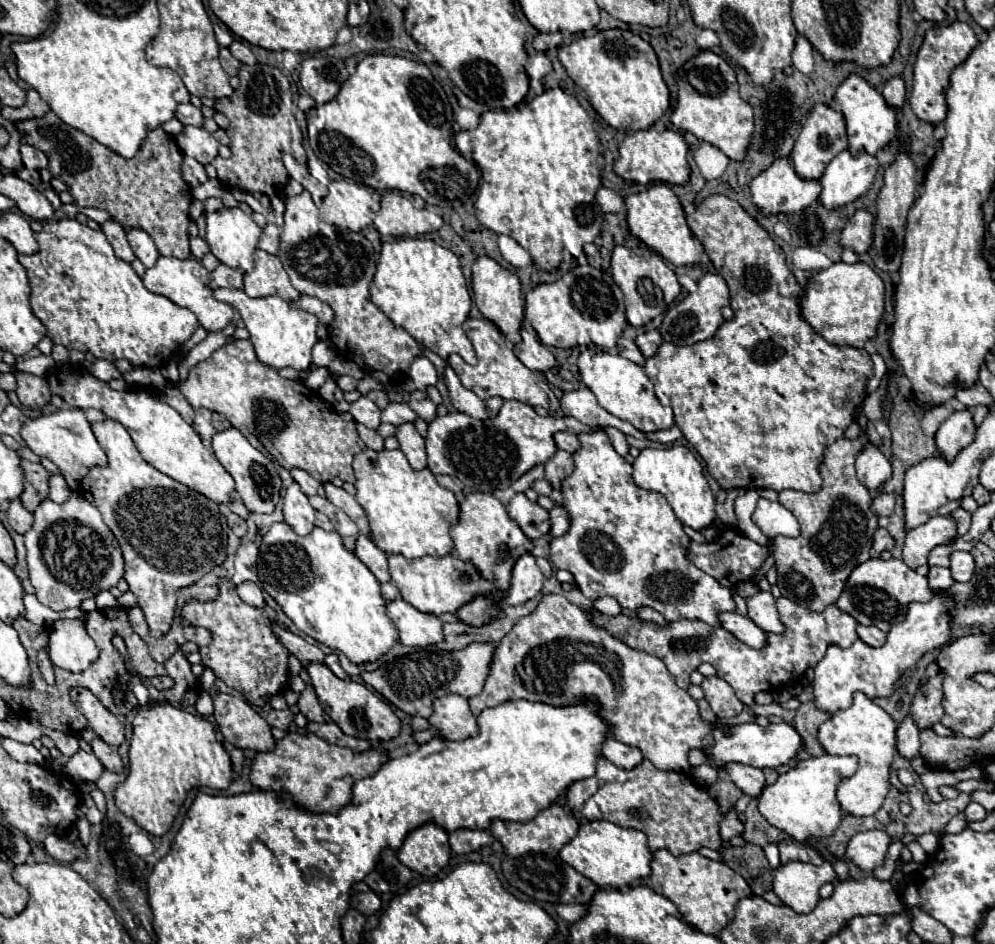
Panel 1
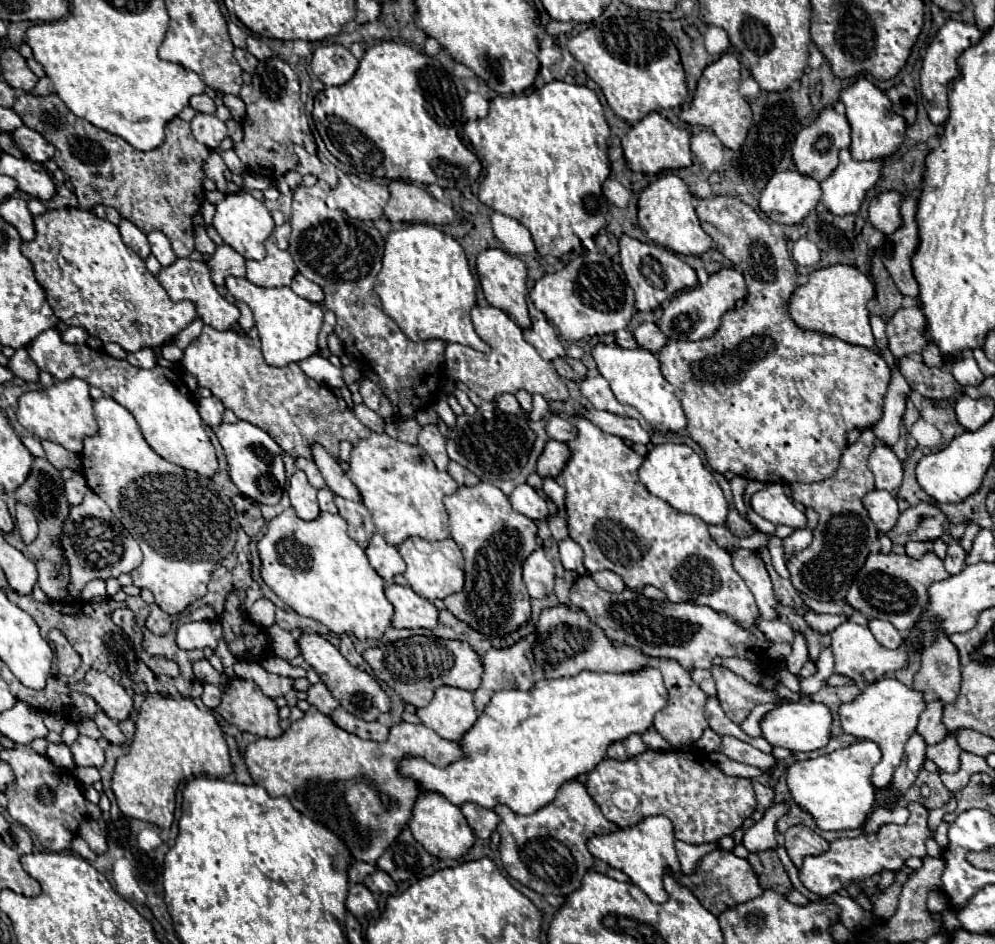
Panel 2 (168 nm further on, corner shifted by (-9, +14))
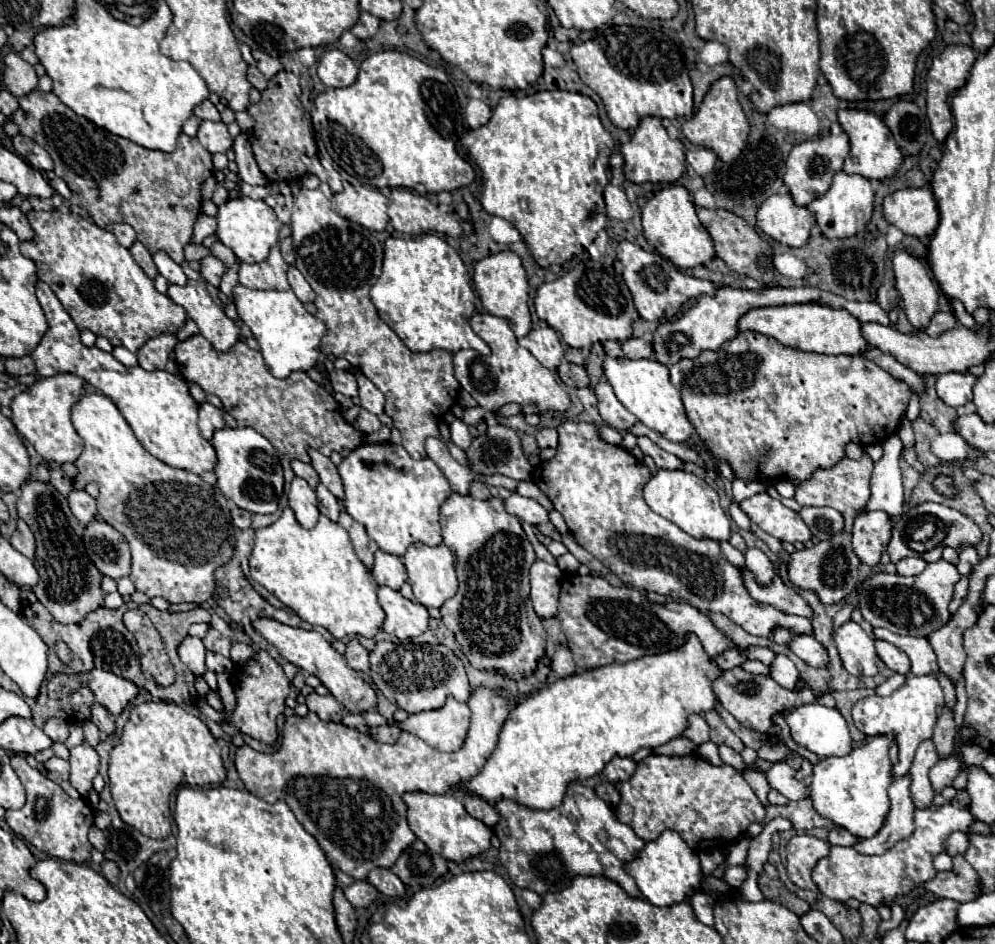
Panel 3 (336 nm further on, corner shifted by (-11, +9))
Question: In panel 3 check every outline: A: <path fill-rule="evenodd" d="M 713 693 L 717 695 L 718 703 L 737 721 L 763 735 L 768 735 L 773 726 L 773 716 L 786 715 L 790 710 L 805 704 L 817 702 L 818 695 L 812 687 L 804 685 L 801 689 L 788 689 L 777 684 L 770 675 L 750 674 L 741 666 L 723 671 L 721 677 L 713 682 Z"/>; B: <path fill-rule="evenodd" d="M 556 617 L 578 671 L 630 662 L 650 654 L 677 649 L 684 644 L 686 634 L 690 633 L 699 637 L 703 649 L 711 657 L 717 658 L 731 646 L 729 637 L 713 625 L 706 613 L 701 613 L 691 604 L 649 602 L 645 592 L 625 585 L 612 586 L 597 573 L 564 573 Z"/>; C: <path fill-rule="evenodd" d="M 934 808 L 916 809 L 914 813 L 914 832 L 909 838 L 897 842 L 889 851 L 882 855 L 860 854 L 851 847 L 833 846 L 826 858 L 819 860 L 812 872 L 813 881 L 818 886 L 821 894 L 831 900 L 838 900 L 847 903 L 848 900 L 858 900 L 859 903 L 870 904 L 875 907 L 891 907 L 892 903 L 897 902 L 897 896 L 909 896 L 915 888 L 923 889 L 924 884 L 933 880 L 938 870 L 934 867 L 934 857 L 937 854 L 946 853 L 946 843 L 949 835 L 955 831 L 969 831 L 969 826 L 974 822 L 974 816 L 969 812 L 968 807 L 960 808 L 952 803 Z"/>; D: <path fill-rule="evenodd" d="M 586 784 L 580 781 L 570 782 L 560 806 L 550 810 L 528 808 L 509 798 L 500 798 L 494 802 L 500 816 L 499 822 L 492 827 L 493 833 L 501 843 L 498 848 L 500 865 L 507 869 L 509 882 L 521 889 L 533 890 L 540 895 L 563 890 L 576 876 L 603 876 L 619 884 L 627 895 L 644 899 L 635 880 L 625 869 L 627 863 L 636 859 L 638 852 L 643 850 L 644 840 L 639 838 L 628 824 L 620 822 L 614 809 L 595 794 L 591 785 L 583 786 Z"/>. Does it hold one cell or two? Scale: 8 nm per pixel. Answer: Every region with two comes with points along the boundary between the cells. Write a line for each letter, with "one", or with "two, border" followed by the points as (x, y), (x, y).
A: one
B: one
C: one
D: one

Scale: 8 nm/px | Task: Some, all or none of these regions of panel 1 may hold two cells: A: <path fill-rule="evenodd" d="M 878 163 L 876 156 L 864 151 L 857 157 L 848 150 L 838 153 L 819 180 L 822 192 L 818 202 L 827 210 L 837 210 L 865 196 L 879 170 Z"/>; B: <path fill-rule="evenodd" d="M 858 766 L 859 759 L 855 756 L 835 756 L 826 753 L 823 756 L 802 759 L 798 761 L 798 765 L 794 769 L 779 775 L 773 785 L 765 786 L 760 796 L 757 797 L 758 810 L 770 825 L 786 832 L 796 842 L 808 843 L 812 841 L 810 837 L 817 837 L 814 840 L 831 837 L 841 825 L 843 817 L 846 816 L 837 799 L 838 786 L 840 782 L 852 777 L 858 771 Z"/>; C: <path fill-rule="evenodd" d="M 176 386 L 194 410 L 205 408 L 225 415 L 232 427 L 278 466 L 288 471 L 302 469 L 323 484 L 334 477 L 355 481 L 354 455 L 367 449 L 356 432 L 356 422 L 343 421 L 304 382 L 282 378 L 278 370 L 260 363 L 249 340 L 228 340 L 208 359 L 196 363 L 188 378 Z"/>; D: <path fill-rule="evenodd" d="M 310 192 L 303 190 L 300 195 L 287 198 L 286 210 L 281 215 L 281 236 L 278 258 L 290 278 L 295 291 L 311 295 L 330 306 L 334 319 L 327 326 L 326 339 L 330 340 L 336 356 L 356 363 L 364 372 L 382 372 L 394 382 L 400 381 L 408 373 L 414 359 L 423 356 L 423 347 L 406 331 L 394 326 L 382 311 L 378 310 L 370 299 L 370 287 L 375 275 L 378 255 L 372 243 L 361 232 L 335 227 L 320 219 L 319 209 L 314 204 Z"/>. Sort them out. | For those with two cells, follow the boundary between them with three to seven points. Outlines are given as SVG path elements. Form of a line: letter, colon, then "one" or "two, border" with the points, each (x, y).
A: one
B: one
C: one
D: one

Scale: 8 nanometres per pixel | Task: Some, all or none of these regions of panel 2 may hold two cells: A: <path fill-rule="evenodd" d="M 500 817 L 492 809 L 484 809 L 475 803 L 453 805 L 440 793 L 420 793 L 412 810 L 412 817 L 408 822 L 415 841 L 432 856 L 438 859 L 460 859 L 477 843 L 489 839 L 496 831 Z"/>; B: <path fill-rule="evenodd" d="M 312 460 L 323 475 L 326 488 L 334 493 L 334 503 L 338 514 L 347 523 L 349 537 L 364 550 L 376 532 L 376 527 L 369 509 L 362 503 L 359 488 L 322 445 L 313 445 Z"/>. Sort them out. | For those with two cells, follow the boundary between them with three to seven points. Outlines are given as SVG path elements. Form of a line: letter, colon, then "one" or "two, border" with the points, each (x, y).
A: two, border (460, 806), (460, 811), (477, 840)
B: two, border (334, 495), (338, 494), (349, 500), (361, 502)

